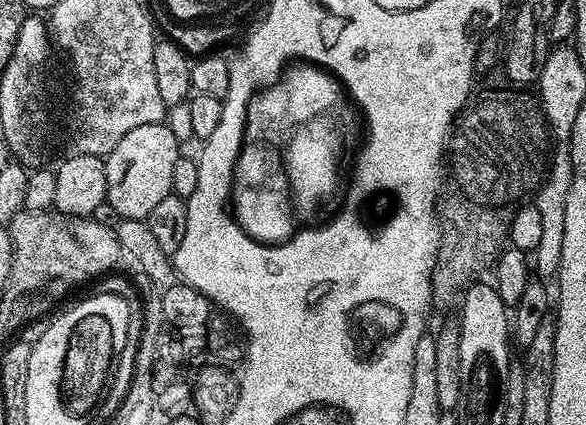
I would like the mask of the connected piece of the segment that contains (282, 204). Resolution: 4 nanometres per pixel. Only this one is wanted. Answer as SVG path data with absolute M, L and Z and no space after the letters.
M293 62L286 67L280 78L269 85L268 88L261 89L254 95L250 105L245 109L245 138L241 146L241 152L237 155L237 164L233 167L233 187L231 189L231 212L235 217L241 229L255 241L267 245L284 244L286 240L290 240L298 231L297 216L293 213L293 200L289 197L289 179L293 176L293 156L313 156L313 196L309 196L305 200L305 204L309 208L317 208L333 191L337 188L337 175L341 172L341 167L345 164L345 159L349 156L349 147L353 144L353 131L357 128L357 120L353 117L355 113L354 105L351 103L350 97L347 95L342 83L333 75L332 72L326 72L324 68L308 62Z

